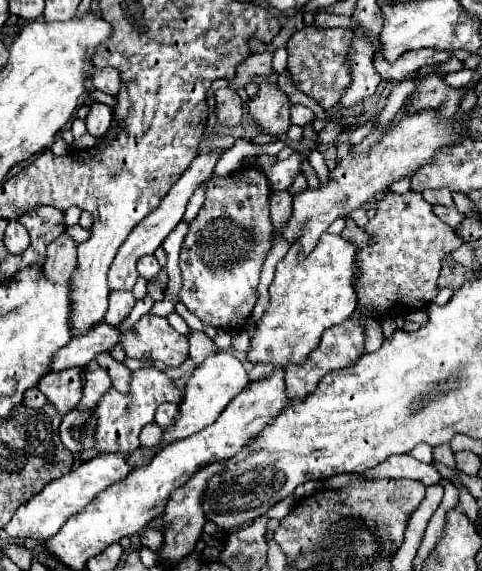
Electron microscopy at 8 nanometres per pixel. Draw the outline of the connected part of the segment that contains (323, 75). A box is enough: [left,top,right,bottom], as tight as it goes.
[287,26,353,110]

